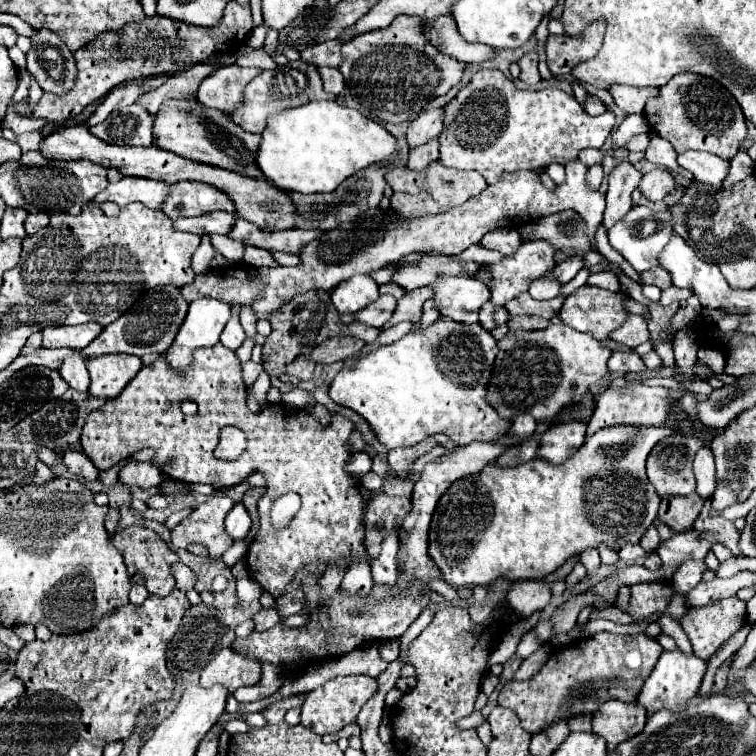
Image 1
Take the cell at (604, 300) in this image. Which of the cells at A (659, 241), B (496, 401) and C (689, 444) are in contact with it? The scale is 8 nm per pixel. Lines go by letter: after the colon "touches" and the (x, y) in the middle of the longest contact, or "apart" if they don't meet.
A: apart
B: touches (582, 331)
C: apart

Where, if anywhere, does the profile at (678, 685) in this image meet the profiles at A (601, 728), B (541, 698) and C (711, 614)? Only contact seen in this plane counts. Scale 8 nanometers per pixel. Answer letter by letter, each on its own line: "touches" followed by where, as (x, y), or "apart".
A: touches (643, 706)
B: touches (648, 675)
C: touches (700, 657)

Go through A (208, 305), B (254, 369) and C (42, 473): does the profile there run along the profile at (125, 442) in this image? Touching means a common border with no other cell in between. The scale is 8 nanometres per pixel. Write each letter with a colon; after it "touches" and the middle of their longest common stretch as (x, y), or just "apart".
A: touches (191, 357)
B: touches (242, 376)
C: apart

